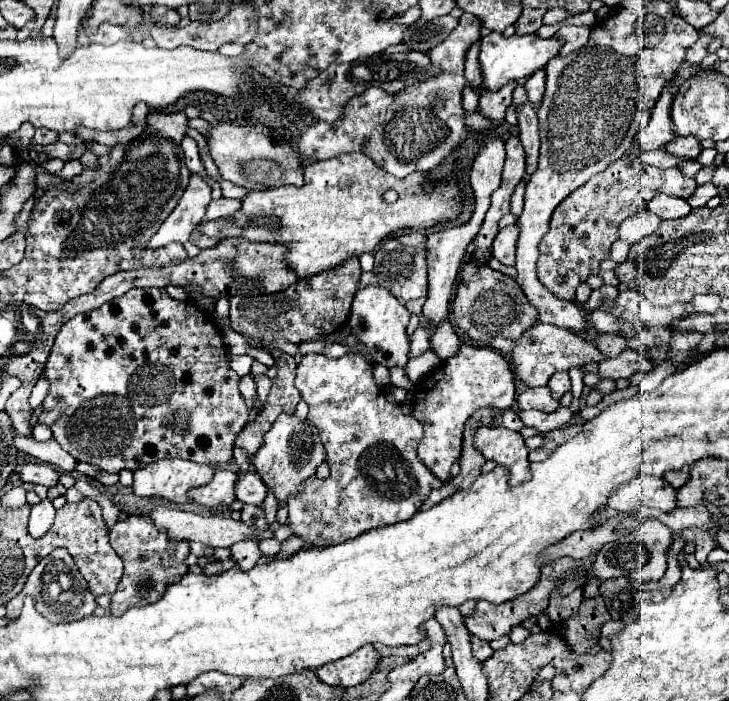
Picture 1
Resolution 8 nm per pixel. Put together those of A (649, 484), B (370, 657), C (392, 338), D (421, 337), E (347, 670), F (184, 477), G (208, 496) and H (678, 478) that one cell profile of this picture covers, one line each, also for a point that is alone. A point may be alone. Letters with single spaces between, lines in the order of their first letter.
A
B E
C
D
F
G
H

